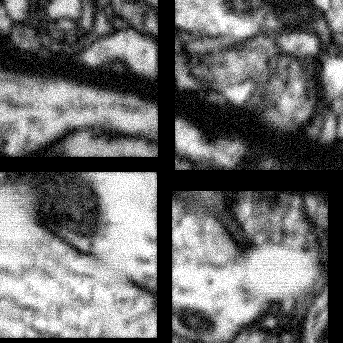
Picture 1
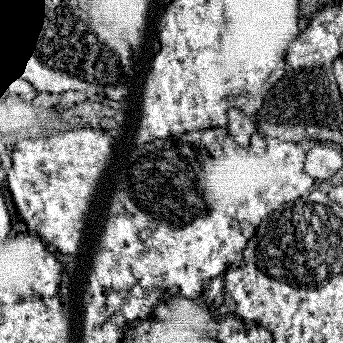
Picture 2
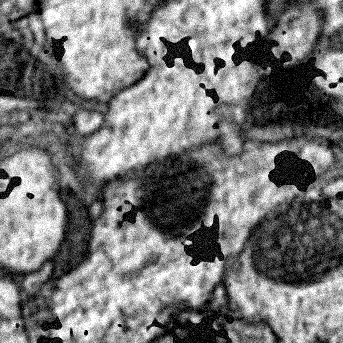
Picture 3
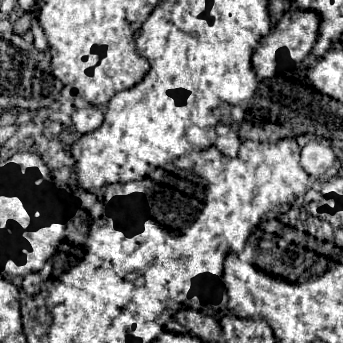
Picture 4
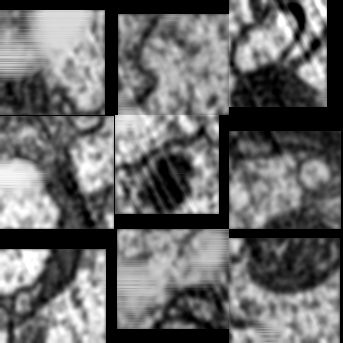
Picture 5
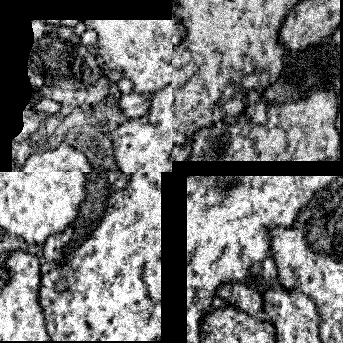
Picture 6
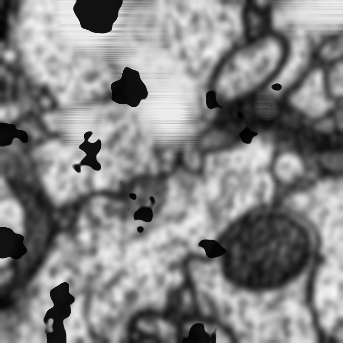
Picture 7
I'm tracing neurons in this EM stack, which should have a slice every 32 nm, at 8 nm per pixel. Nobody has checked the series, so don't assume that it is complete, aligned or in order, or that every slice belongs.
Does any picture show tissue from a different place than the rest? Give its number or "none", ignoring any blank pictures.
1

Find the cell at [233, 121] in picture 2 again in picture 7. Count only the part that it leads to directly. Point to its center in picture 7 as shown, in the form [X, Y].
[191, 159]

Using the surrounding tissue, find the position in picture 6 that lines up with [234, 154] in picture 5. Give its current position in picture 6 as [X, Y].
[271, 101]

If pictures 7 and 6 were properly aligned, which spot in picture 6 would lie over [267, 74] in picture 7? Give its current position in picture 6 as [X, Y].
[331, 27]

